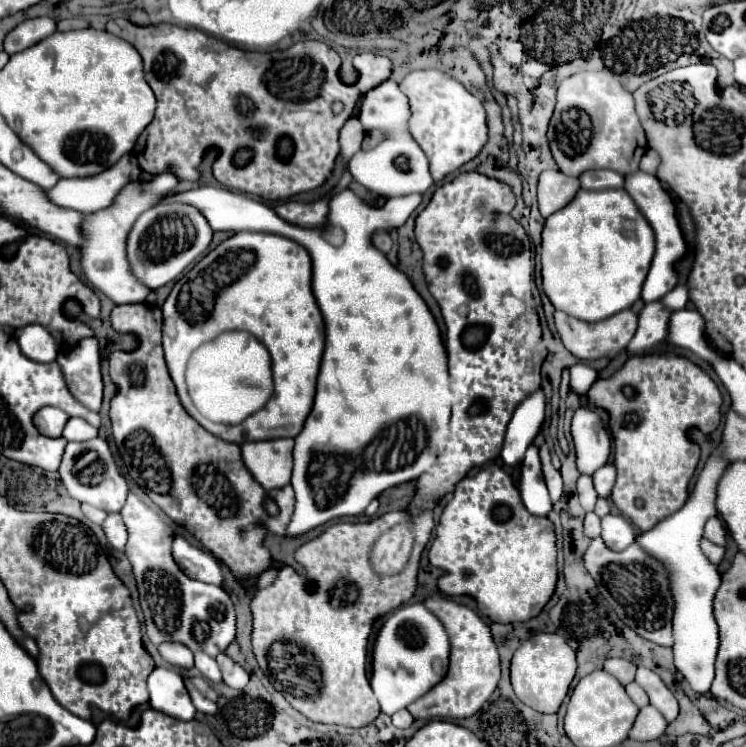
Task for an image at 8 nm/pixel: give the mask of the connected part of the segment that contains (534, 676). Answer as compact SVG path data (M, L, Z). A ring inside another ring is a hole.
M533 634L525 640L511 660L511 684L517 698L529 708L545 714L555 714L565 700L577 672L575 650L559 634Z

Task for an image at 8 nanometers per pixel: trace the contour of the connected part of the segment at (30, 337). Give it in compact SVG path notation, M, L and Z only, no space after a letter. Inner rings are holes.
M39 324L19 328L15 330L15 336L21 346L21 352L35 362L53 362L59 354L59 346L53 336Z

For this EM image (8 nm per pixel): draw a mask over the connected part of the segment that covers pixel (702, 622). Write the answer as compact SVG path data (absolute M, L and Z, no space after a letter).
M717 452L711 454L705 468L701 470L695 490L689 496L687 504L659 522L649 532L637 536L637 544L665 564L671 578L671 590L675 598L675 614L673 614L673 652L675 666L691 684L691 688L699 694L707 694L715 677L715 660L719 646L719 629L713 618L713 598L717 592L717 568L703 556L699 548L699 540L703 536L705 522L717 514L715 510L715 490L717 482L727 468L729 462L721 460Z

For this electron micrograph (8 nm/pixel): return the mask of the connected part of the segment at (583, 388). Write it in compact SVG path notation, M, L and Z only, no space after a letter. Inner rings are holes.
M577 364L571 370L571 390L577 394L587 394L591 384L597 380L597 372L585 364Z

